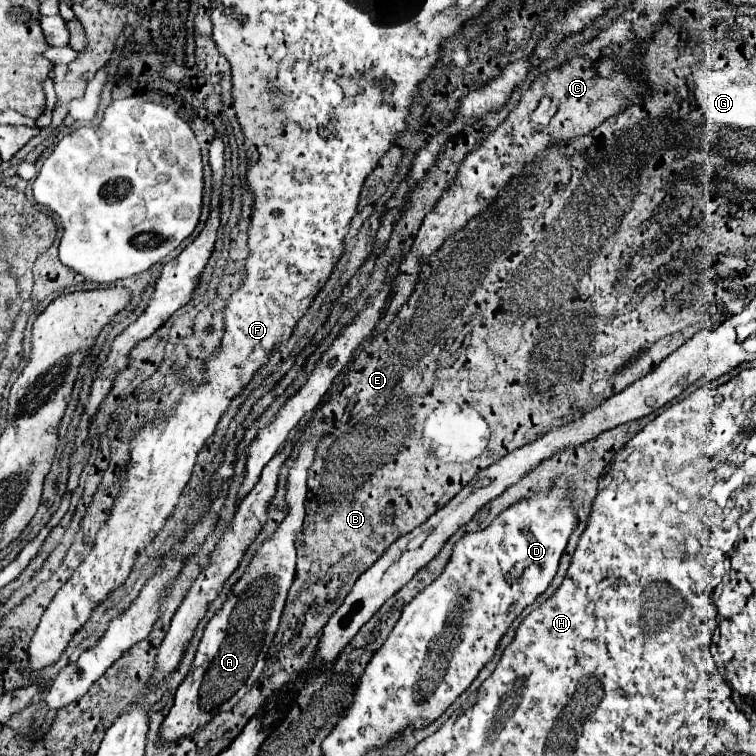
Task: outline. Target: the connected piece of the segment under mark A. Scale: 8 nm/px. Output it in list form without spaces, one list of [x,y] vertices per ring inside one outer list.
[[[318,439],[302,443],[286,481],[286,517],[282,519],[282,523],[278,523],[272,537],[268,537],[256,549],[244,575],[230,589],[228,599],[222,603],[216,615],[208,621],[196,657],[192,661],[192,669],[180,683],[174,705],[162,723],[160,733],[164,741],[174,741],[178,737],[190,735],[212,721],[216,713],[230,711],[262,673],[268,649],[272,647],[272,639],[280,625],[288,589],[296,573],[296,535],[302,531],[304,523],[306,479],[316,457],[316,447]]]

